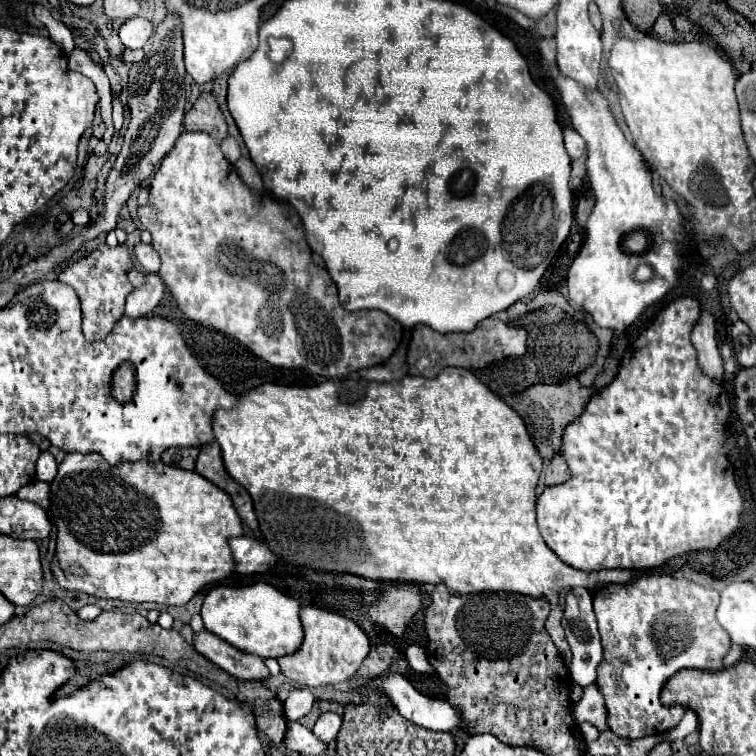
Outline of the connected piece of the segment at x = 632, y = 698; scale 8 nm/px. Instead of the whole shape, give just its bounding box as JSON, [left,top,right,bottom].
[593,574,731,738]

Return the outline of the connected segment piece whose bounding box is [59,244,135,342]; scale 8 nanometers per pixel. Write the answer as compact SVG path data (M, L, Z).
M99 244L87 258L83 258L75 264L69 264L59 274L59 282L69 284L81 300L83 334L89 342L103 340L111 332L115 322L123 316L125 298L133 292L133 286L127 278L127 272L133 270L133 268L135 268L135 264L133 264L131 252L125 244L119 244L115 248L111 248L107 244Z

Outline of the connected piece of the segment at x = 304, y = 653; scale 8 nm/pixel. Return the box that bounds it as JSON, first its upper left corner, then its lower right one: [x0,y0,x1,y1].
[281,606,371,686]

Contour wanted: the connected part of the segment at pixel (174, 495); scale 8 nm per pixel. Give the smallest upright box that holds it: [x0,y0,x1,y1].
[49,454,243,606]

